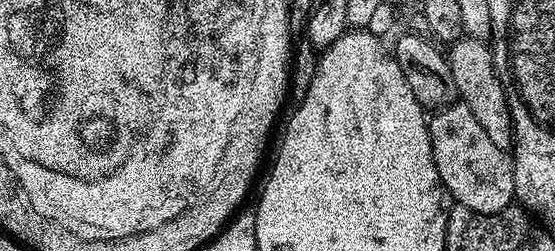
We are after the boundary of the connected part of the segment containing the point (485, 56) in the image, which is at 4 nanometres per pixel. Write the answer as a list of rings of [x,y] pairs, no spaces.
[[[461,35],[448,46],[447,56],[458,98],[464,105],[471,107],[471,115],[479,119],[483,131],[487,131],[487,136],[494,141],[495,147],[508,150],[513,144],[513,120],[509,114],[505,89],[501,85],[497,68],[493,66],[490,46],[479,38]]]

